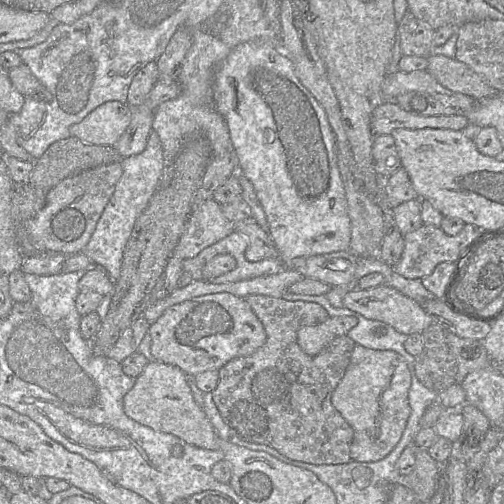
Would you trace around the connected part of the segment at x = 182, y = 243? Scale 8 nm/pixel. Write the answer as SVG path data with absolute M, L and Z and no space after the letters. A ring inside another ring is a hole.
M207 199L191 211L184 232L170 257L182 260L193 258L234 230L234 223L224 215L221 205L214 199Z

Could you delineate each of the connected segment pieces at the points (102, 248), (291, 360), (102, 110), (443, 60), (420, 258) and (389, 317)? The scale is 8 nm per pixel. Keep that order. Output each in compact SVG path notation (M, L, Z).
M152 131L144 151L134 156L123 157L120 163L122 175L97 222L95 231L82 251L93 265L103 267L113 281L120 275L123 251L134 223L158 188L164 170L163 149L158 134Z
M250 295L245 300L261 321L266 332L266 341L252 354L234 358L218 370L218 385L211 393L229 428L230 437L267 445L292 460L309 464L335 465L349 462L354 431L334 408L331 397L345 374L356 343L347 334L342 335L319 354L309 356L298 345L297 332L301 327L322 323L329 317L322 306L314 302L290 301L266 295Z
M118 101L106 102L94 109L81 122L72 125L70 135L89 144L114 146L131 121L132 109Z
M431 54L427 71L445 88L475 100L498 94L486 80L466 64L444 55Z
M423 224L418 229L404 235L404 250L400 260L391 265L401 276L409 279L422 279L429 276L435 267L442 262L456 261L477 238L479 228L473 224L464 224L456 235L446 234L440 227Z
M386 284L366 289L355 288L344 295L343 304L367 319L384 322L397 332L406 335L422 333L432 324L431 317L417 301Z

